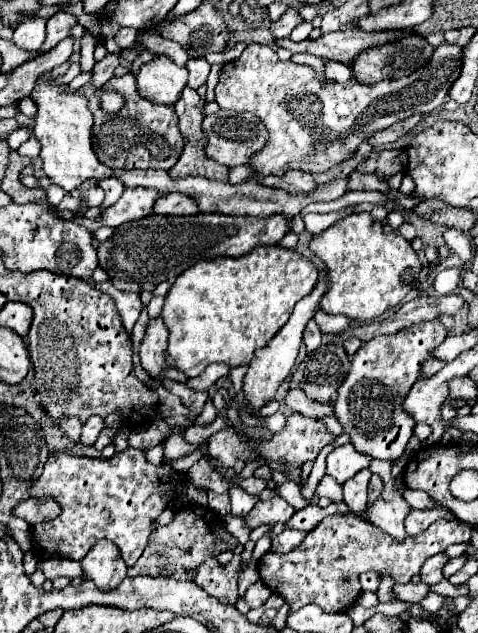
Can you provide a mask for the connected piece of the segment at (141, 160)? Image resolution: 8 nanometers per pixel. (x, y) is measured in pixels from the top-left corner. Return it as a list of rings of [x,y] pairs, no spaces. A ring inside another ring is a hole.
[[[125,74],[125,76],[113,76],[103,88],[99,88],[95,94],[89,96],[89,110],[95,116],[91,140],[93,140],[93,150],[99,158],[101,164],[109,168],[159,168],[159,170],[169,170],[181,156],[183,150],[183,136],[177,126],[177,116],[171,106],[159,106],[155,102],[149,102],[137,94],[135,86],[135,76]],[[115,88],[127,100],[123,106],[123,112],[103,112],[99,108],[99,96],[107,90]]]

